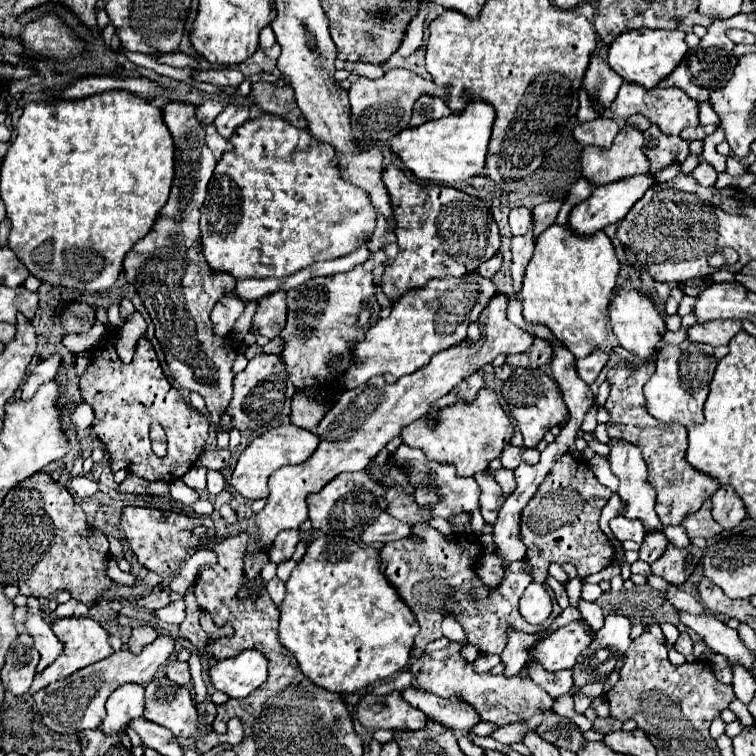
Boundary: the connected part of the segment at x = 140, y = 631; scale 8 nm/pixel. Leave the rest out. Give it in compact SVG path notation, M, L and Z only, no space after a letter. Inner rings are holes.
M140 624L140 626L132 628L132 636L130 636L130 640L128 640L130 652L138 654L146 644L154 642L156 638L158 638L158 632L156 632L152 626L148 626L148 624Z

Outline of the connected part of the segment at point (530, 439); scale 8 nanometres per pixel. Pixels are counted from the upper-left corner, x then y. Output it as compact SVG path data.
M514 368L512 376L504 382L502 398L504 398L504 408L508 408L520 432L524 434L524 446L528 448L534 448L552 426L564 424L568 418L568 408L560 396L560 390L556 388L556 382L548 374L542 374L540 370Z

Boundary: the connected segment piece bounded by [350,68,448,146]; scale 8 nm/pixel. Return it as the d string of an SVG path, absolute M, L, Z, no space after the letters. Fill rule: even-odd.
M394 68L388 70L382 78L378 80L368 80L368 78L358 78L350 86L350 106L352 106L352 134L360 140L360 144L376 144L376 142L386 142L398 132L406 130L412 118L412 110L420 94L430 94L430 96L440 96L448 98L448 88L438 86L434 80L422 78L416 72L410 72L406 68Z

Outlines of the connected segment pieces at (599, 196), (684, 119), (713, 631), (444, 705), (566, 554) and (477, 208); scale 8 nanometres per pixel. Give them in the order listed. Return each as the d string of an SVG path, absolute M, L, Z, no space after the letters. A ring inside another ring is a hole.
M646 172L644 176L630 176L630 180L618 180L612 184L598 186L588 200L584 200L572 208L568 226L584 236L604 230L604 226L620 222L628 214L628 208L632 208L632 204L636 204L636 200L640 200L640 196L654 184L656 184L656 176L652 172Z
M624 82L616 100L612 102L612 112L616 118L630 118L632 114L644 114L650 118L652 124L658 124L662 132L666 134L680 134L686 126L698 124L698 106L700 102L692 100L686 92L680 92L678 88L640 88L640 84L628 84Z
M680 612L680 620L682 620L682 624L690 626L696 634L700 634L704 638L704 642L714 652L726 656L732 662L738 662L738 664L746 666L752 672L754 656L746 650L746 646L742 644L742 640L740 640L736 630L728 628L722 620L714 618L712 614L692 616L688 612Z
M408 686L402 694L406 702L420 708L422 712L428 714L428 718L444 726L458 730L472 730L472 726L480 722L476 710L458 698L438 698L416 686Z
M564 454L554 464L522 514L522 542L528 548L526 560L534 580L544 582L548 576L548 562L572 562L582 578L612 564L614 548L598 526L600 512L610 494L612 490L596 480L584 460L574 460L570 454Z
M394 166L384 170L382 180L394 206L394 234L400 246L396 260L384 268L382 274L384 294L390 298L390 302L396 302L402 294L426 284L432 278L460 278L470 274L498 252L498 226L480 198L450 186L422 186L412 182L400 168Z

